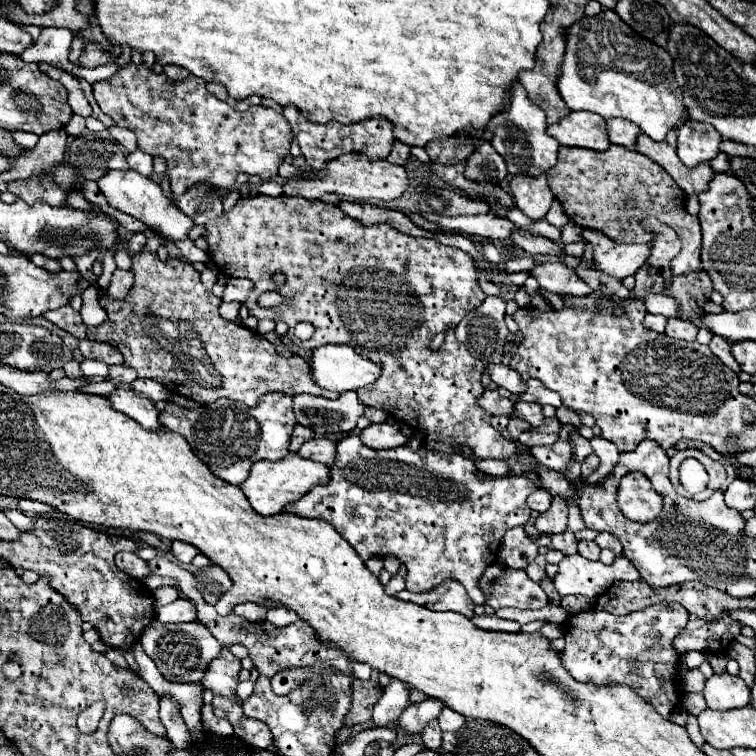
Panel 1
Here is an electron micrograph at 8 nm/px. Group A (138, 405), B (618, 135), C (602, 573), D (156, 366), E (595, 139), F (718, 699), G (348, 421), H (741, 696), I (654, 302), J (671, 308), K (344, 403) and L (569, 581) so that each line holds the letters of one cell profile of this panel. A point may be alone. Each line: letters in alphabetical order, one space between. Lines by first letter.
A
B
C L
D
E
F H
G K
I J

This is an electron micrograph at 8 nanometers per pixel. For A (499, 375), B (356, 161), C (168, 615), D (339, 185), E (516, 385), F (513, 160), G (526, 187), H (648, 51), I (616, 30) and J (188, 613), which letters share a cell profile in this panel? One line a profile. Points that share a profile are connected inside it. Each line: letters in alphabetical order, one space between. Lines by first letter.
A E
B D
C J
F
G
H I

